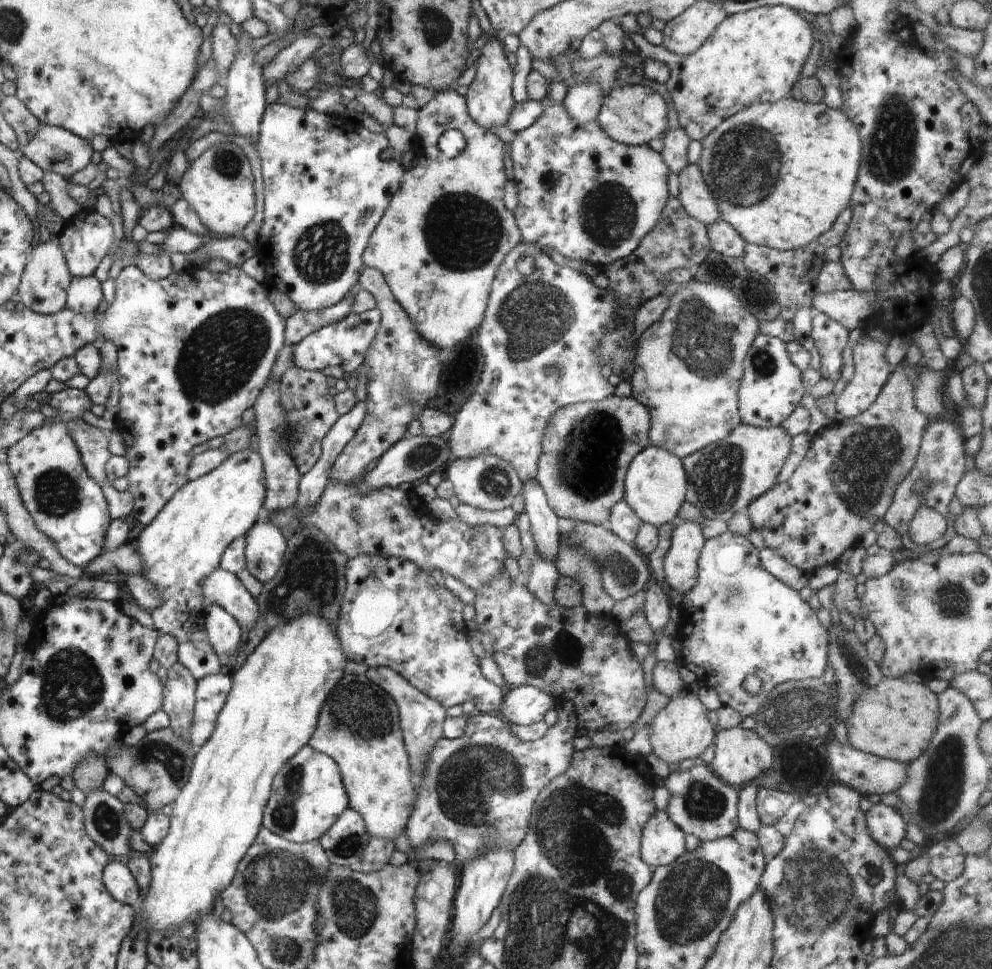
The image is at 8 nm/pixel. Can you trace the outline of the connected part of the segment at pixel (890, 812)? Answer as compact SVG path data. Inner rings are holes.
M883 802L874 803L865 813L865 817L870 836L883 846L884 850L891 851L900 847L906 834L906 821L896 808Z

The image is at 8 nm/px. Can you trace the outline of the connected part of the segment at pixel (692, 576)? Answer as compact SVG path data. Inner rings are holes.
M683 520L676 525L671 534L670 548L663 562L666 589L686 594L696 586L697 560L704 543L700 523Z

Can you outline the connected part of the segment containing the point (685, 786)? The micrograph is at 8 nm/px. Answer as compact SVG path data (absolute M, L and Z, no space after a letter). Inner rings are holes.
M694 765L690 769L677 771L677 768L672 768L670 776L665 779L666 790L670 793L670 800L665 810L670 820L678 828L684 831L685 836L694 834L696 838L700 838L701 842L716 840L732 834L738 830L738 790L730 784L726 784L718 777L709 765Z

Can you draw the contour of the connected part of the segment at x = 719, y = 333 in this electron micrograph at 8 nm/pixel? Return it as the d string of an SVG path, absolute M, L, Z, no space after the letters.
M690 280L690 282L682 284L680 288L669 298L668 308L662 314L662 317L650 325L636 341L636 356L634 356L635 370L630 378L632 385L631 396L634 397L642 406L648 409L650 415L651 426L649 428L649 444L656 448L663 448L674 454L679 459L683 459L689 454L694 454L702 448L706 448L709 444L718 442L726 438L742 420L738 412L738 389L744 372L744 359L747 355L747 350L750 350L752 342L759 333L758 320L754 314L750 314L742 302L732 290L724 288L720 284L705 283L700 280Z

